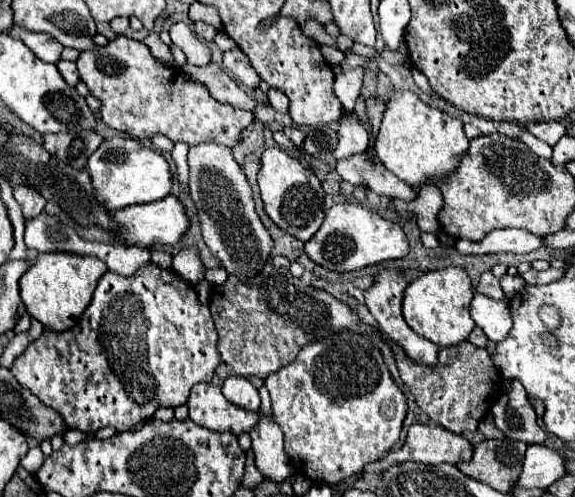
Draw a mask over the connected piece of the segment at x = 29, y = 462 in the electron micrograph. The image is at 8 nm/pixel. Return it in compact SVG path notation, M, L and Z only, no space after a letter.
M37 446L37 448L31 448L31 450L21 458L21 466L23 466L27 472L31 472L31 474L35 474L37 468L39 468L43 462L45 462L45 456L43 456L43 452L41 452L39 446Z

